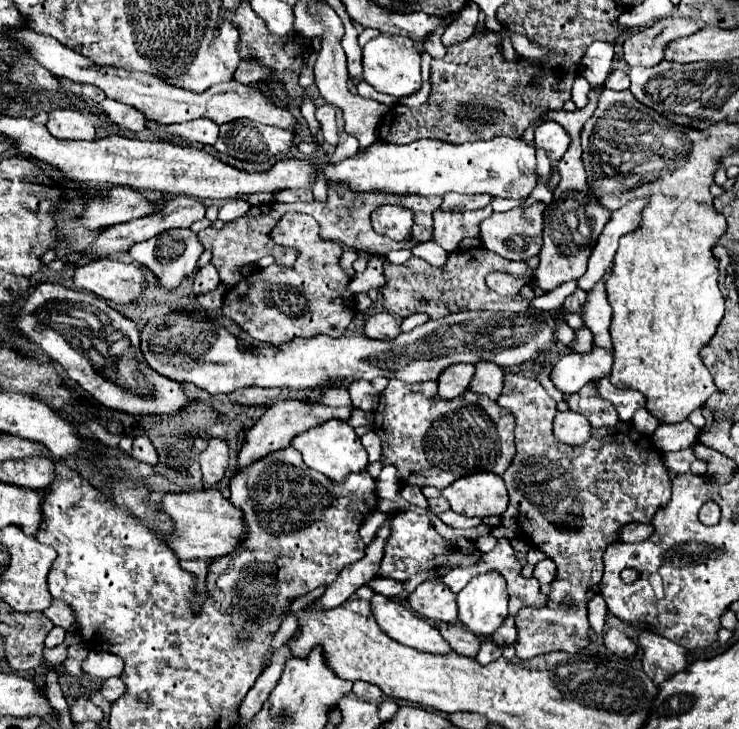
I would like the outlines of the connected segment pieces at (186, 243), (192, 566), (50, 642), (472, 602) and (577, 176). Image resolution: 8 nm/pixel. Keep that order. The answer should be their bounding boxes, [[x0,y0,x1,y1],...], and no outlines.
[[130,230,202,292],[180,560,208,584],[44,626,66,648],[458,572,508,640],[534,84,610,292]]

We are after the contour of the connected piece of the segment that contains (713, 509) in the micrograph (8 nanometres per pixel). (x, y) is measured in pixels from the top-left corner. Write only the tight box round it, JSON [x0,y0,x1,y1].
[698,501,721,526]

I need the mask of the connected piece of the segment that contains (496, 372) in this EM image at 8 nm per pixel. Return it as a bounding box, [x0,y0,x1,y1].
[468,362,506,400]

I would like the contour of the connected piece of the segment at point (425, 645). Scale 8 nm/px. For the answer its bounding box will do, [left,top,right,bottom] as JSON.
[370,594,450,654]

